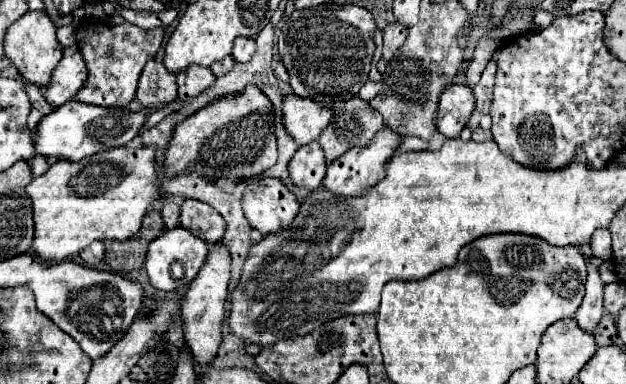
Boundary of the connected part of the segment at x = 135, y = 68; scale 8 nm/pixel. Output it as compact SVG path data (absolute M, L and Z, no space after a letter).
M83 19L77 29L77 41L89 67L89 77L75 99L81 103L93 103L101 107L123 107L135 97L137 81L145 63L153 59L157 49L161 47L163 27L139 29L131 23L111 25L105 21Z

